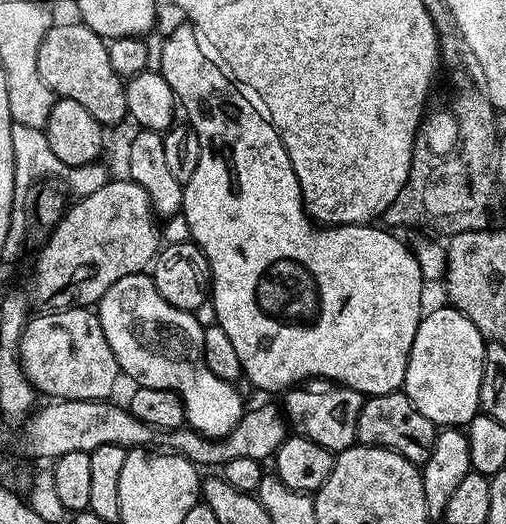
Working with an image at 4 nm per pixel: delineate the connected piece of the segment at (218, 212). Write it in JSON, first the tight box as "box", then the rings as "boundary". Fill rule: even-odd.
{"box":[158,23,426,397],"boundary":[[[183,23],[164,41],[164,46],[160,49],[160,65],[158,72],[170,83],[174,91],[179,108],[188,118],[187,124],[191,132],[196,134],[200,154],[198,155],[198,168],[194,170],[194,175],[190,175],[188,181],[183,182],[184,186],[184,207],[182,218],[188,224],[191,240],[195,241],[198,248],[203,249],[208,266],[212,269],[212,283],[210,286],[210,309],[216,312],[215,324],[226,331],[230,343],[234,343],[234,351],[238,351],[238,359],[244,368],[243,376],[248,377],[252,385],[257,385],[260,389],[280,389],[287,390],[289,387],[299,386],[309,379],[323,379],[328,383],[339,383],[356,389],[358,392],[368,397],[377,397],[387,393],[395,393],[403,386],[406,375],[406,363],[410,355],[410,347],[414,343],[414,335],[418,331],[418,323],[422,316],[424,305],[424,288],[426,282],[422,271],[418,267],[418,259],[412,254],[411,248],[399,241],[395,232],[387,228],[379,227],[369,223],[366,225],[334,225],[331,227],[321,227],[313,222],[306,210],[304,210],[304,199],[300,195],[300,184],[294,175],[294,167],[290,163],[290,155],[286,147],[280,141],[280,136],[274,131],[274,127],[254,107],[245,97],[238,92],[202,55],[202,47],[198,47],[198,39],[194,35],[191,24]]]}

